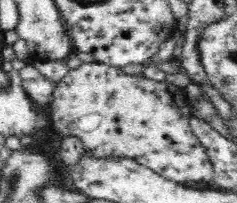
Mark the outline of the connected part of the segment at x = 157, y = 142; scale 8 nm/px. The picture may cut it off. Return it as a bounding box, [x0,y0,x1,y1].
[49,63,213,184]

